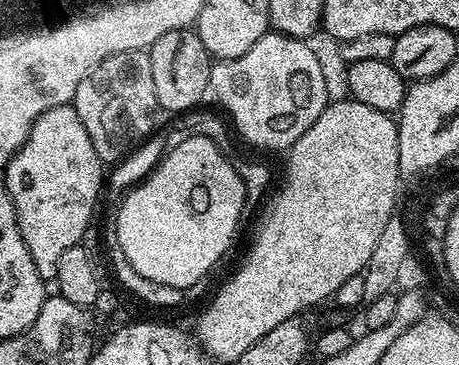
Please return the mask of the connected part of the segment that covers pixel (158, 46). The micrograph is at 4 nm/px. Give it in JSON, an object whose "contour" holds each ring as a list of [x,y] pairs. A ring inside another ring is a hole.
{"contour":[[[183,29],[164,33],[164,37],[160,37],[148,48],[148,54],[152,61],[152,82],[156,84],[159,108],[163,112],[193,112],[198,107],[197,103],[210,91],[212,66],[212,57],[208,49],[204,49],[204,41],[200,41],[197,30]]]}

